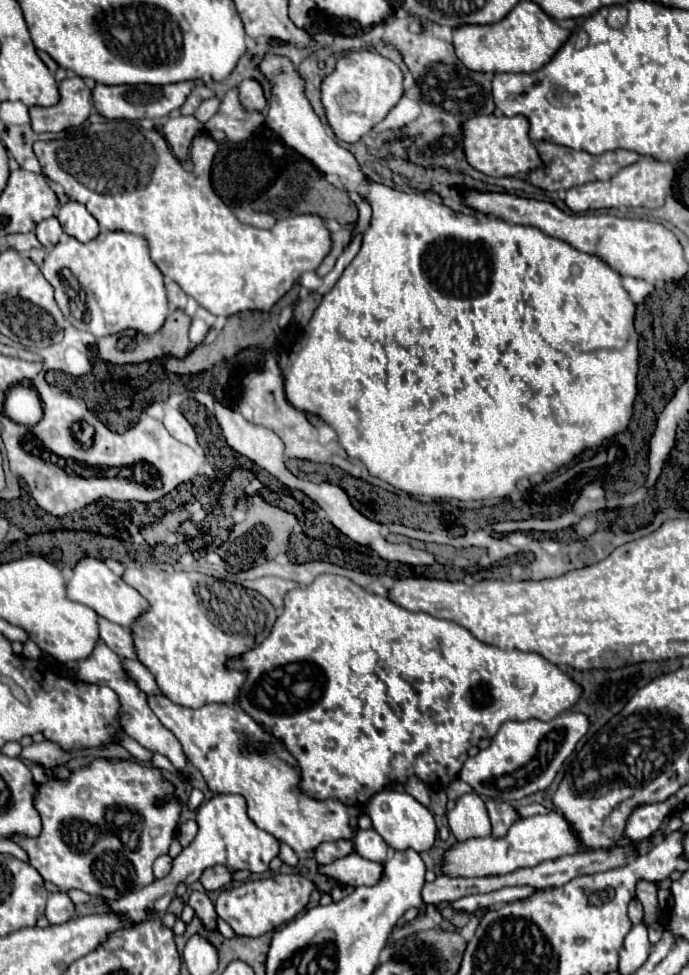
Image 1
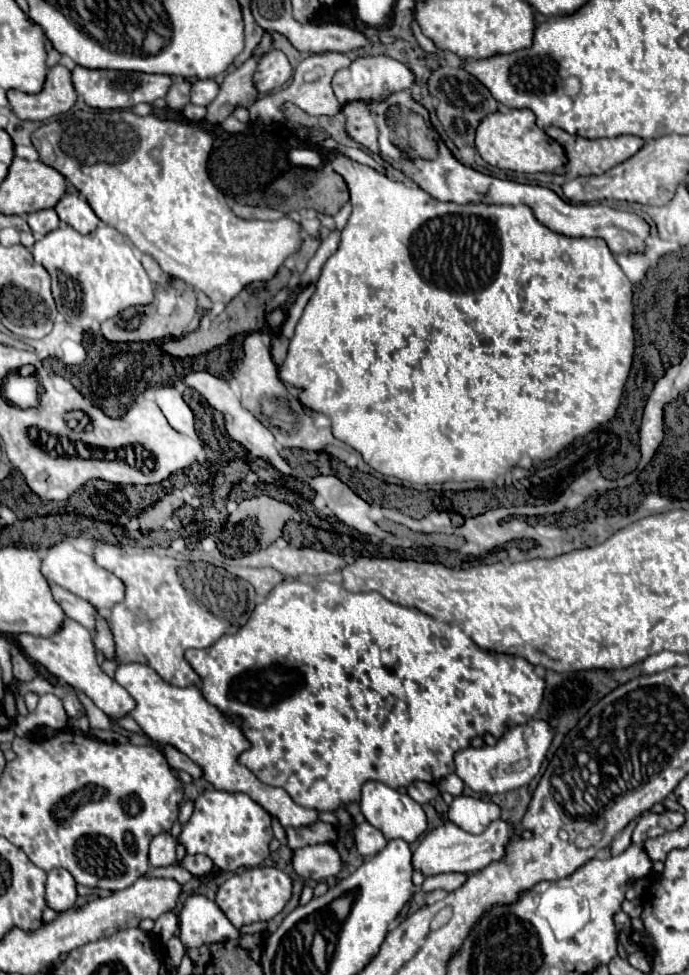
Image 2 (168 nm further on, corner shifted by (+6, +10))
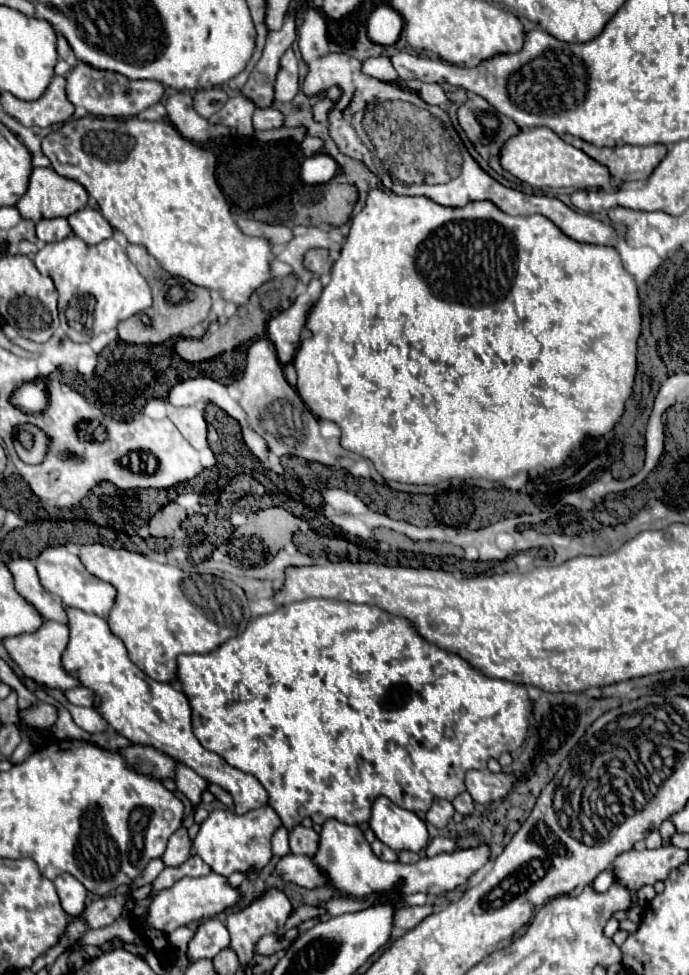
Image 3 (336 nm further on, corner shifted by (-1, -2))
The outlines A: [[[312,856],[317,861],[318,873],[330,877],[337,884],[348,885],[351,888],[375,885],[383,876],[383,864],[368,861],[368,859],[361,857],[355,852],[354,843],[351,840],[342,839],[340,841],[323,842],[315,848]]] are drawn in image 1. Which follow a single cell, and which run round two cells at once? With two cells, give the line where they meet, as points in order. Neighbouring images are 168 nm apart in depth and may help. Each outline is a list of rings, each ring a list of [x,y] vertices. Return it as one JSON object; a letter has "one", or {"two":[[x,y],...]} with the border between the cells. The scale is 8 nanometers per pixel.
{"A":{"two":[[354,851],[329,863],[318,864]]}}

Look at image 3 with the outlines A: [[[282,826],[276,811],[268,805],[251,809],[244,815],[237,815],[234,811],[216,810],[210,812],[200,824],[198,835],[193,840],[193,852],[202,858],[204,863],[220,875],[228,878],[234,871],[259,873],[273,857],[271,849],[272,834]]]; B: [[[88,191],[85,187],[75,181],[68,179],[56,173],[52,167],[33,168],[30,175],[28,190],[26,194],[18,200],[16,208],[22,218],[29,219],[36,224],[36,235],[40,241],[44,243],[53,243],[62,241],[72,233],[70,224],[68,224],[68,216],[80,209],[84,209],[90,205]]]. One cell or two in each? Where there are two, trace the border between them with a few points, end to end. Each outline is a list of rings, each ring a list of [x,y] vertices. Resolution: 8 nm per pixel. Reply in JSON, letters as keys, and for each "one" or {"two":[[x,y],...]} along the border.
{"A":"one","B":{"two":[[66,218],[64,216],[55,216],[40,218],[35,222]]}}

